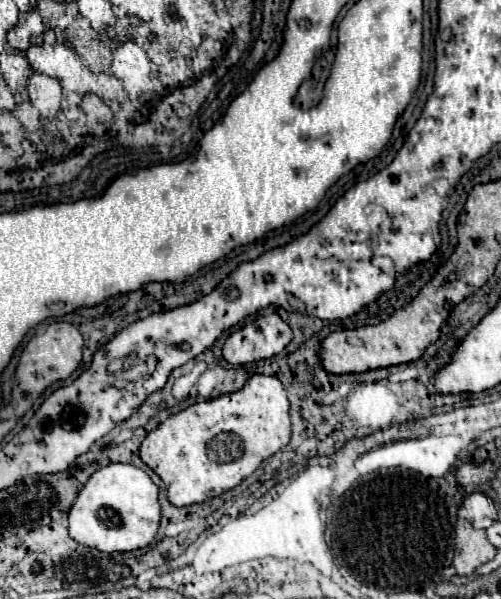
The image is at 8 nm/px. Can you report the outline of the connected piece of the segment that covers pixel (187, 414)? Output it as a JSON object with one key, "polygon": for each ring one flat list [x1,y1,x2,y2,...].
{"polygon":[[253,375,239,391,219,395,215,399,195,403,159,423,147,433,139,447,141,461,151,467,167,487,167,497,175,507,185,507,193,503,203,503,213,499,233,487,237,487,245,477,249,477,263,459,275,455,281,447,289,443,291,419,287,393,277,377]]}

